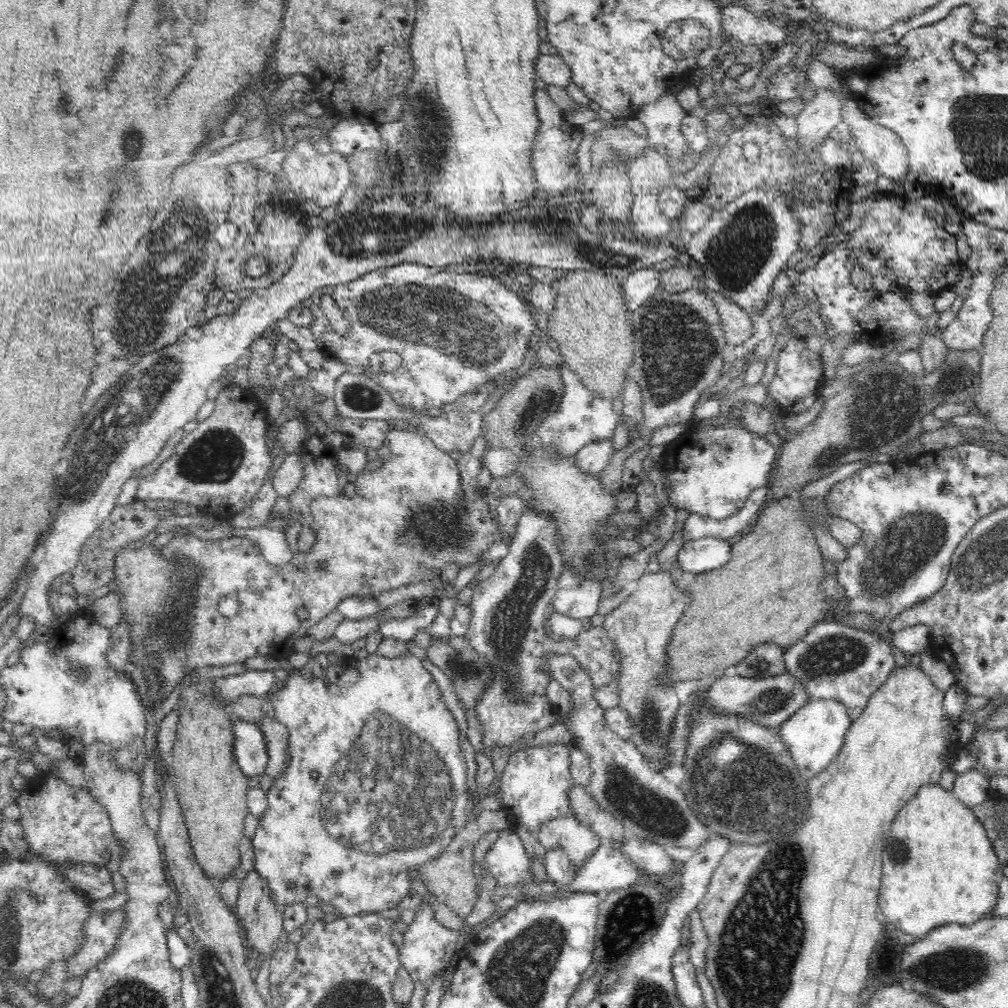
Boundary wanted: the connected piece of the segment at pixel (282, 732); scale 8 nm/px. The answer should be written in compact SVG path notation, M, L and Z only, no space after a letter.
M262 716L255 724L262 729L266 745L268 745L268 764L266 764L265 773L274 778L280 778L282 772L290 764L290 755L288 755L288 728L276 718Z

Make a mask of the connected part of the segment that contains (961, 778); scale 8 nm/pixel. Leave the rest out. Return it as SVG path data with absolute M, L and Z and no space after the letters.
M975 768L956 776L953 791L970 809L983 804L989 797L989 780Z

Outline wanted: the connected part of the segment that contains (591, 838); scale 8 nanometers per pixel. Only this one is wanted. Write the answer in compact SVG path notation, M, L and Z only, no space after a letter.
M564 816L546 822L535 835L547 850L563 850L570 864L578 870L600 846L599 836L589 828L582 826L576 818Z

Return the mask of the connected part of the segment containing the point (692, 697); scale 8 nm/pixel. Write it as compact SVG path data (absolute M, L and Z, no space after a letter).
M780 674L780 676L766 677L763 679L746 678L742 676L720 677L700 679L699 681L680 681L675 685L675 690L681 699L680 708L674 716L672 732L668 734L668 762L666 766L682 766L685 759L687 747L687 734L691 727L689 714L694 707L706 703L712 705L716 711L722 713L738 713L746 719L754 720L760 725L777 728L786 722L798 708L802 708L808 702L808 691L802 682L790 674Z

